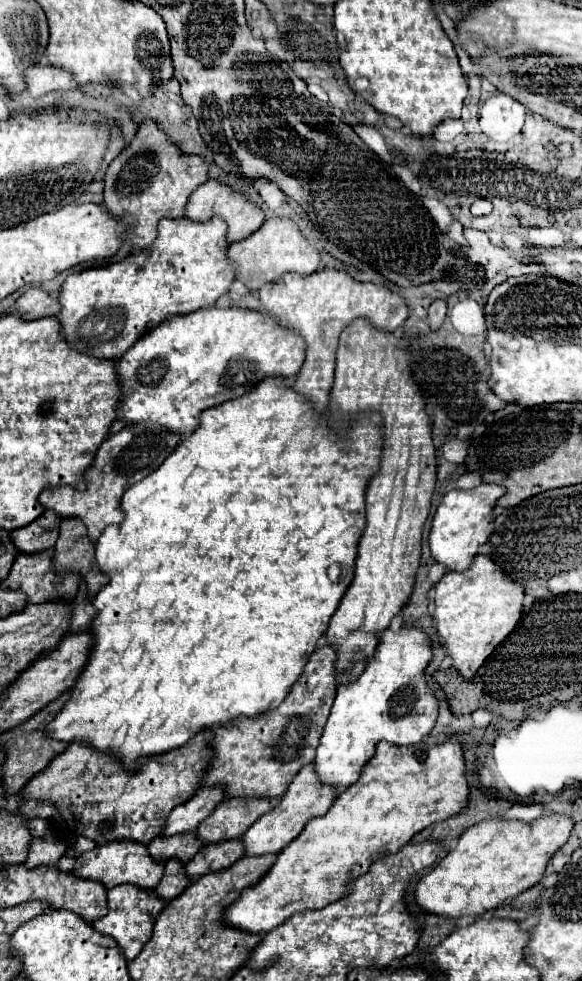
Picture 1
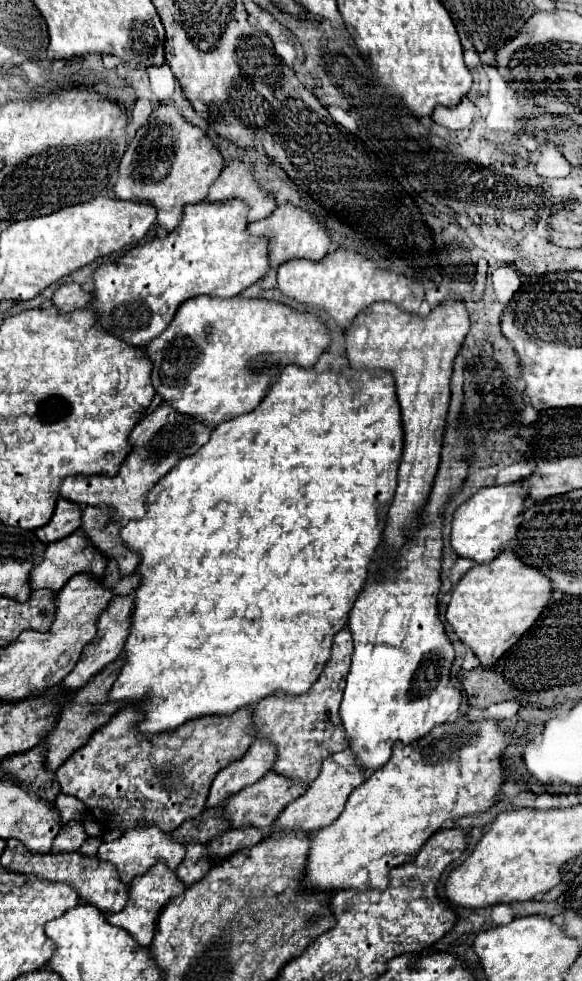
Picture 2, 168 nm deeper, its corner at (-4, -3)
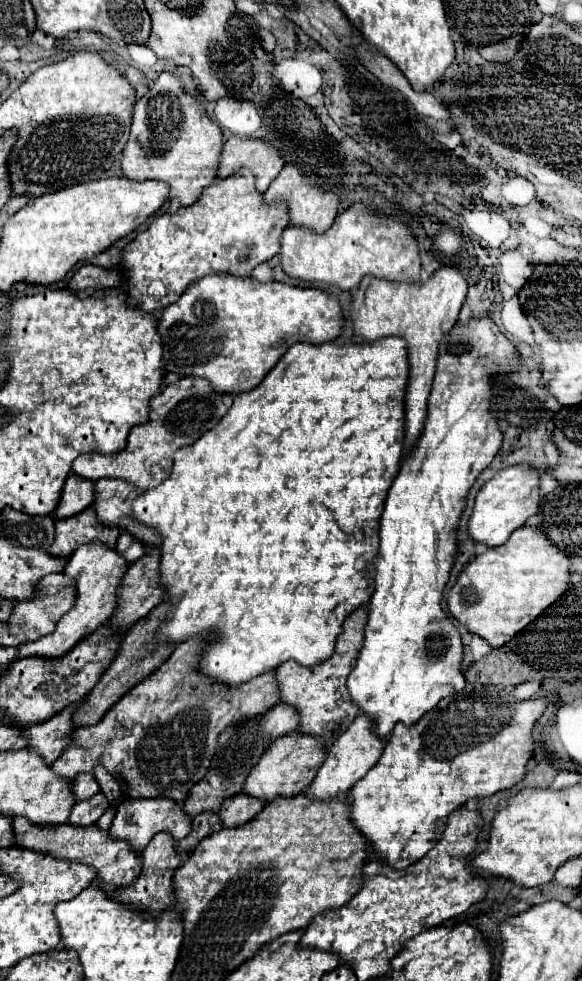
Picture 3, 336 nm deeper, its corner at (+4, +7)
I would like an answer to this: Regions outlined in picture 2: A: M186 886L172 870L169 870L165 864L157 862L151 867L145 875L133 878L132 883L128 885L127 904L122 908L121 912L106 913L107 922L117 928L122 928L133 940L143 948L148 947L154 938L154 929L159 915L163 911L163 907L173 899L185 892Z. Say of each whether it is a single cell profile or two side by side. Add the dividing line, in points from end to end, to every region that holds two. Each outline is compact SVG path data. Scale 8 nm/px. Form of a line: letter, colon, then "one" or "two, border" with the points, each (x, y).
A: one

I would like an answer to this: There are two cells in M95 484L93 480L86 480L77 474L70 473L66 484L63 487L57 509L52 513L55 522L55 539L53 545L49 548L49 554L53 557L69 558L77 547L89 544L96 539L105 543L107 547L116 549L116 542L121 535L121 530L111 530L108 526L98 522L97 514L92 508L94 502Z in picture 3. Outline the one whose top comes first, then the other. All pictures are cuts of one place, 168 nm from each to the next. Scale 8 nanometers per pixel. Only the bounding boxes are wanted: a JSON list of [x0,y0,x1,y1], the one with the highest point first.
[[52,473,95,519],[49,506,122,558]]

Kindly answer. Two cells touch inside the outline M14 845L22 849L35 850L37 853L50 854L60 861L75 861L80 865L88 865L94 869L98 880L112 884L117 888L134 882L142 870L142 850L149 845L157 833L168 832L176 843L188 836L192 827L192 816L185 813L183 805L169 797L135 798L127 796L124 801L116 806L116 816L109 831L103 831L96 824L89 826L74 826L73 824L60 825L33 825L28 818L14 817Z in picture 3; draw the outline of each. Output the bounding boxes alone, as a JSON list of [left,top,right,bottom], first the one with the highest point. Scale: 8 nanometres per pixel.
[[108,796,192,853],[14,817,142,888]]

